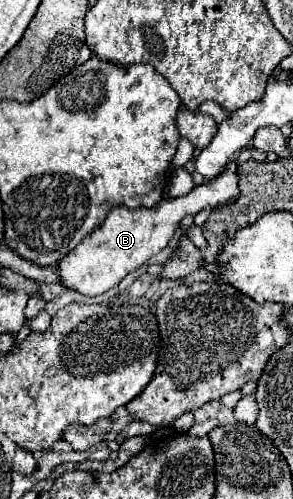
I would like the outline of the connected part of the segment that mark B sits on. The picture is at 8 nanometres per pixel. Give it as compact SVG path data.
M222 171L216 179L210 183L194 187L188 195L174 197L174 199L162 199L156 203L156 207L138 207L138 209L128 209L128 207L114 207L102 227L92 231L78 247L76 251L68 253L60 263L58 263L58 275L60 283L80 291L88 297L96 297L100 293L106 293L108 289L116 287L124 275L132 273L150 257L154 257L158 251L162 251L172 235L178 229L178 223L186 215L196 215L202 209L214 209L220 205L226 205L230 199L238 199L238 173L232 171Z

